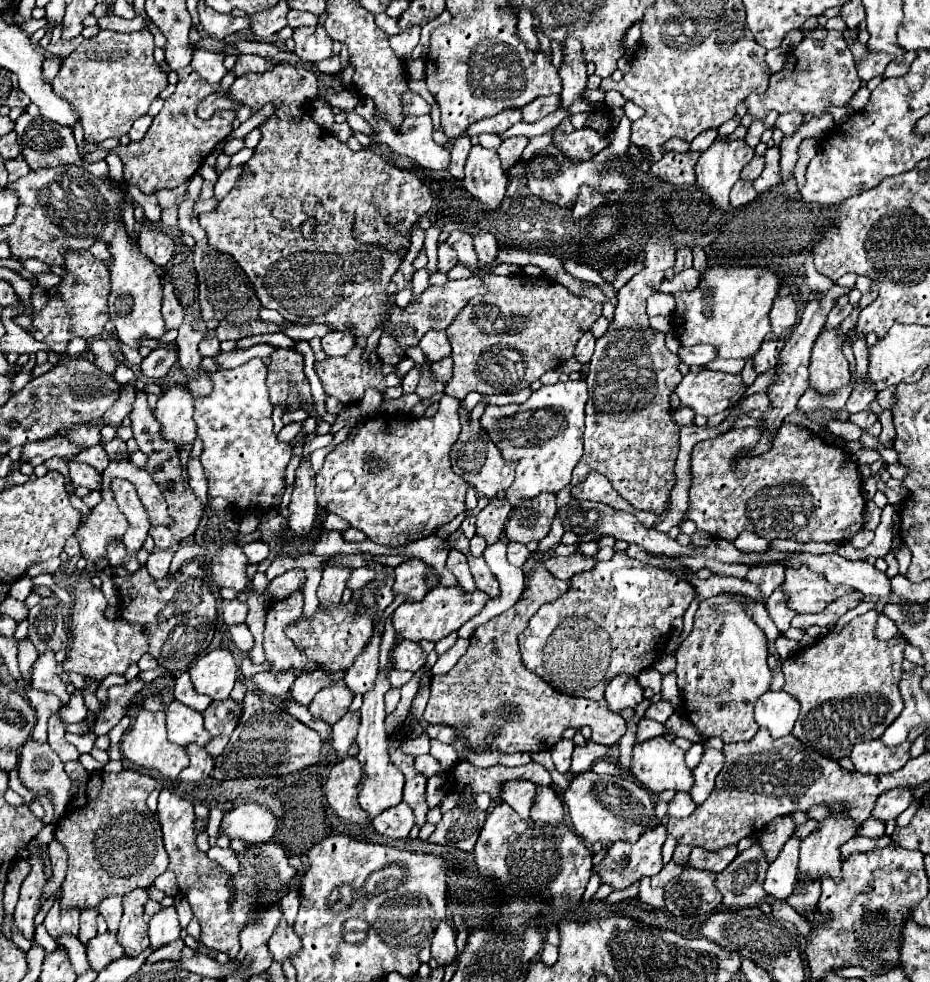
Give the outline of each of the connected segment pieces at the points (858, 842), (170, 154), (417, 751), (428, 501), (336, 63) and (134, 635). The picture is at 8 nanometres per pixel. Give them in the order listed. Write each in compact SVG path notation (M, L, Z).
M884 835L880 839L870 839L870 837L854 837L850 839L846 845L842 845L842 855L848 857L852 853L866 853L866 851L874 851L874 849L884 849L890 845L890 837Z
M186 65L184 69L178 69L176 91L164 101L164 109L154 117L144 139L136 143L130 141L128 145L118 145L116 149L112 149L112 153L122 159L126 183L138 187L142 193L156 193L160 189L184 185L200 169L212 149L230 135L232 121L236 117L234 109L216 111L208 121L196 117L198 101L214 91L218 91L218 85L208 85L192 71L192 67Z
M422 733L422 737L418 737L418 739L406 739L406 741L402 743L402 751L408 753L408 755L412 755L412 757L422 755L422 753L428 753L428 749L430 749L428 741L430 741L430 739L428 739L426 733Z
M444 395L434 417L368 419L352 441L326 455L316 475L318 507L336 513L380 545L404 545L434 533L460 515L468 483L452 471L450 451L460 437L460 401Z
M332 56L315 63L316 70L325 74L337 74L341 68L340 56Z
M82 579L74 587L74 607L72 607L72 633L74 641L68 651L64 671L76 671L102 681L110 673L124 673L132 661L138 661L148 651L148 639L140 625L110 625L104 617L106 599L90 579Z

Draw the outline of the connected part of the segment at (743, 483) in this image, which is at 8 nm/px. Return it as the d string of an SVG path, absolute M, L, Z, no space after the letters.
M800 425L776 429L772 433L772 447L766 453L746 457L748 441L760 441L762 433L762 427L732 429L724 435L718 435L716 439L700 441L692 449L692 487L686 517L692 519L700 531L728 541L734 541L742 531L752 531L768 541L794 539L800 543L830 543L852 539L862 529L862 515L866 509L866 501L862 495L862 479L852 457L846 455L840 447L824 443L818 435L812 435Z

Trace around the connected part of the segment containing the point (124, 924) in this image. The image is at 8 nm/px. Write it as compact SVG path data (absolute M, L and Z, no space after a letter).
M136 889L122 897L124 915L118 929L118 943L126 957L138 957L148 949L148 925L144 921L144 905L150 901L148 889Z

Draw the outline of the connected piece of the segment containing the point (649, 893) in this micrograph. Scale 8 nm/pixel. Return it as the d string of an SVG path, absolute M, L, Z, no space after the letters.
M643 877L641 879L638 896L642 903L654 909L665 909L664 890L663 888L651 887L649 877Z

